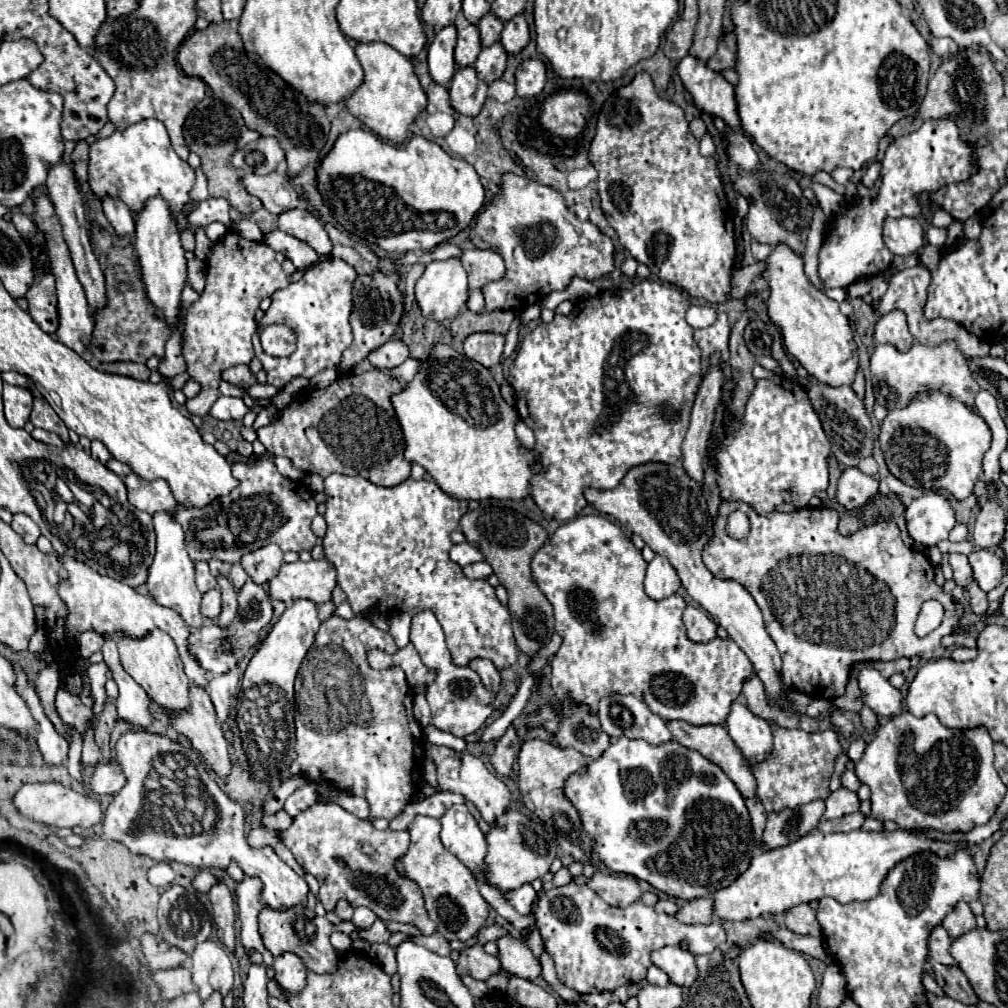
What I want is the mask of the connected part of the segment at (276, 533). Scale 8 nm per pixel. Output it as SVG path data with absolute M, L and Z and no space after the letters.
M255 458L253 462L241 462L241 464L233 464L233 476L239 480L239 486L229 492L227 496L221 496L221 500L213 500L213 504L207 504L205 508L185 508L185 506L177 506L173 518L183 526L185 532L185 550L189 552L189 558L193 562L197 560L211 560L217 558L221 562L239 562L243 554L253 552L269 542L281 546L283 552L301 552L301 550L311 550L315 546L317 536L311 530L311 520L317 514L317 502L313 500L311 492L307 490L307 486L303 486L301 482L293 482L285 476L281 476L275 470L275 464L271 458Z

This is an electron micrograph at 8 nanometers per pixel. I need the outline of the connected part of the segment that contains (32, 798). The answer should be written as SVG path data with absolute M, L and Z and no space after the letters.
M41 782L41 784L25 784L17 790L17 794L13 796L13 804L17 806L17 810L37 822L37 824L45 824L49 828L91 828L95 824L101 822L103 810L101 804L89 796L89 794L79 794L69 786L57 784L57 782Z

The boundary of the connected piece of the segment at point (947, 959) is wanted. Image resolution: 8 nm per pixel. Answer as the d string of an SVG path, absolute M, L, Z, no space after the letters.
M937 926L929 936L929 960L935 960L947 966L955 966L957 962L949 954L949 946L951 946L951 938L947 930L943 926Z

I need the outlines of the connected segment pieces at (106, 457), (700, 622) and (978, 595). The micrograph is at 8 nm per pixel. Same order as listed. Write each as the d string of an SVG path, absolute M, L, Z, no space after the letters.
M97 440L91 442L91 456L93 456L95 460L99 460L101 464L107 464L107 462L111 460L111 452L105 448L105 444L101 444L101 442L97 442Z
M687 606L683 612L683 622L687 628L687 638L691 642L709 642L717 636L717 624L701 608Z
M973 582L971 586L969 586L969 590L967 590L967 594L969 594L969 602L971 602L971 610L977 614L977 616L981 616L985 610L987 610L987 594Z

